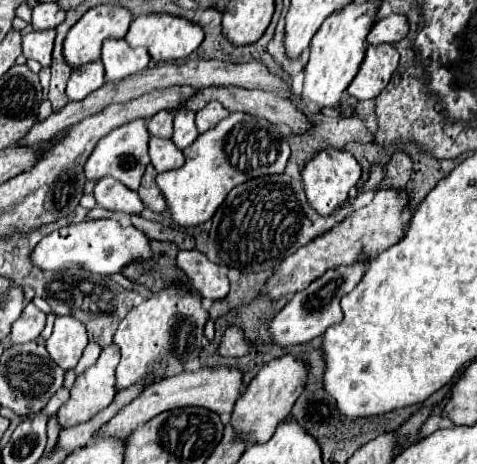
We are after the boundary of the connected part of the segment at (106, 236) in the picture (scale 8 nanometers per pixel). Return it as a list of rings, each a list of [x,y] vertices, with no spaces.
[[[98,219],[98,221],[82,221],[78,225],[62,227],[48,237],[44,237],[36,249],[32,251],[32,263],[40,269],[70,269],[82,267],[92,273],[120,273],[126,265],[134,261],[150,261],[152,249],[150,239],[138,231],[136,227],[122,227],[116,219]]]

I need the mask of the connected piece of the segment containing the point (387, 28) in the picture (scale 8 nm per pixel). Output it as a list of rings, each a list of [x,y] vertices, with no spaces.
[[[388,15],[380,19],[372,31],[368,33],[370,45],[382,45],[382,43],[398,43],[408,35],[408,19],[404,15]]]

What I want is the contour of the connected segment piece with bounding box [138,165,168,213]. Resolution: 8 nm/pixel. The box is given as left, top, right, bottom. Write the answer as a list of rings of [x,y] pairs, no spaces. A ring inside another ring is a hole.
[[[148,165],[146,167],[146,173],[144,173],[144,177],[142,177],[142,185],[140,185],[140,189],[138,189],[138,195],[140,195],[140,199],[144,201],[144,205],[146,207],[150,207],[152,211],[156,211],[156,213],[162,213],[162,211],[166,211],[166,199],[164,199],[164,195],[160,193],[160,189],[158,189],[158,185],[156,185],[156,169],[152,167],[152,165]]]

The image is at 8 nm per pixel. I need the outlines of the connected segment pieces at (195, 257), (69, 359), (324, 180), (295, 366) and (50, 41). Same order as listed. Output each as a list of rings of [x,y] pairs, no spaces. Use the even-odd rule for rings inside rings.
[[[180,251],[178,267],[186,273],[192,287],[206,299],[224,299],[228,295],[230,283],[226,277],[228,267],[212,263],[200,251]]]
[[[70,315],[68,317],[56,317],[54,331],[44,345],[50,353],[50,357],[54,361],[58,361],[58,365],[64,371],[68,371],[68,369],[76,367],[84,347],[88,345],[86,327]]]
[[[326,147],[318,151],[310,161],[306,161],[302,169],[302,183],[304,183],[304,193],[310,201],[310,205],[320,213],[320,215],[330,215],[342,201],[346,201],[348,191],[358,185],[362,177],[362,169],[358,161],[348,153],[348,151],[338,151],[334,147]]]
[[[282,355],[280,359],[266,363],[252,379],[252,383],[246,387],[244,395],[236,401],[230,419],[232,427],[244,437],[250,437],[250,443],[268,441],[274,435],[278,423],[282,423],[290,415],[294,401],[302,395],[306,387],[306,375],[308,367],[294,355]]]
[[[54,29],[26,33],[24,39],[22,39],[24,55],[28,59],[36,59],[42,67],[50,67],[52,49],[54,49],[54,37],[56,37],[56,31]]]

